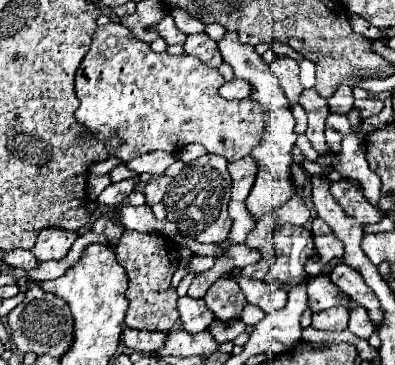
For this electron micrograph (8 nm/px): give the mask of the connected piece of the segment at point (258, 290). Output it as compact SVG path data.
M236 275L236 281L246 295L248 303L262 307L266 313L276 313L286 305L286 291L272 289L266 281L258 281L252 277Z

